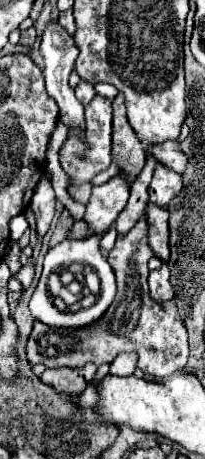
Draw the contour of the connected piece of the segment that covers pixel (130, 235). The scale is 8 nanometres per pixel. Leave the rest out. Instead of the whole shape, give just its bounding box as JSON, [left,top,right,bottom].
[27,218,189,378]

